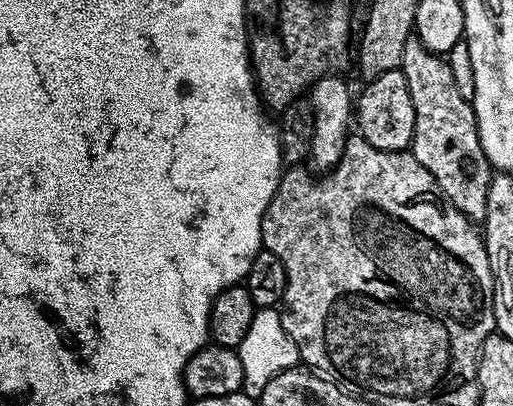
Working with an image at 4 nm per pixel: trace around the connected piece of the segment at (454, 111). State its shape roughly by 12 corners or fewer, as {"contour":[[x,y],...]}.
{"contour":[[410,37],[413,155],[468,219],[491,164],[448,58]]}

